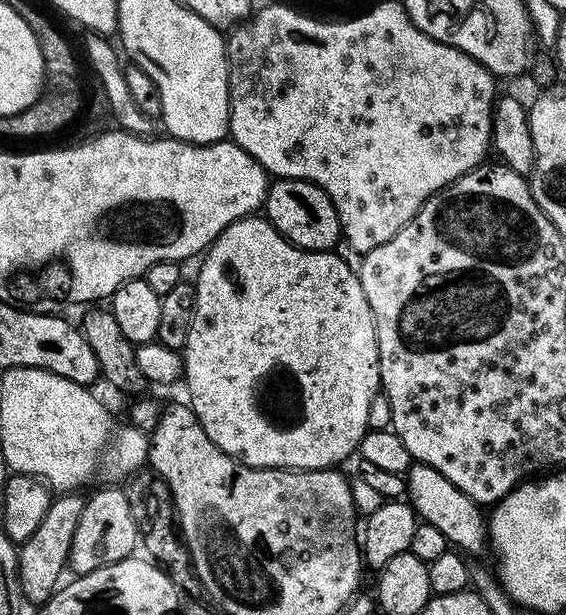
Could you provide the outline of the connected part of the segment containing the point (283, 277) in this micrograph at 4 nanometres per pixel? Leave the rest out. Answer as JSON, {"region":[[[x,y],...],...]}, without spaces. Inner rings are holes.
{"region":[[[259,214],[243,216],[237,222],[233,222],[228,228],[221,233],[218,238],[210,246],[206,252],[202,253],[199,264],[199,277],[193,280],[193,291],[195,294],[195,310],[191,318],[191,329],[187,335],[187,343],[182,349],[183,370],[185,373],[185,381],[187,380],[187,392],[191,395],[189,406],[195,412],[196,418],[201,422],[201,426],[205,430],[205,434],[209,434],[209,438],[218,446],[225,454],[229,454],[235,460],[239,460],[242,464],[247,464],[251,468],[290,468],[292,470],[318,470],[320,468],[334,468],[342,465],[342,460],[346,458],[350,452],[354,453],[359,447],[359,443],[363,441],[363,435],[369,431],[367,419],[369,418],[370,403],[373,402],[375,395],[381,392],[379,383],[379,351],[377,350],[377,334],[375,333],[375,323],[373,322],[373,310],[369,310],[369,298],[365,298],[365,290],[361,290],[361,282],[359,281],[358,271],[354,267],[351,268],[342,260],[341,257],[335,256],[334,251],[329,252],[310,252],[304,248],[298,248],[296,244],[291,244],[277,231],[270,220]]]}

